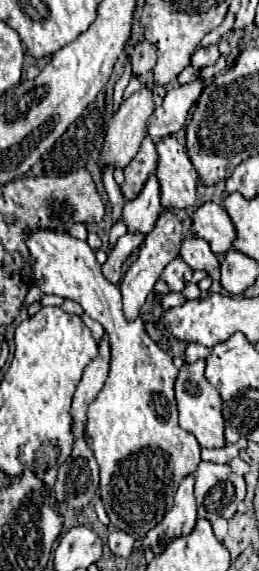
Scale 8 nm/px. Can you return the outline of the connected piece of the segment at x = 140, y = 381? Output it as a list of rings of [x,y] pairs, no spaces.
[[[27,229],[25,237],[35,285],[43,293],[77,301],[111,337],[111,371],[95,401],[89,403],[87,433],[101,469],[99,495],[111,525],[133,537],[143,537],[161,523],[165,513],[173,507],[181,479],[191,475],[201,461],[195,435],[177,423],[173,393],[177,369],[171,355],[161,351],[147,337],[141,319],[127,321],[123,317],[121,293],[117,285],[101,275],[101,265],[87,241],[79,241],[55,229]]]

